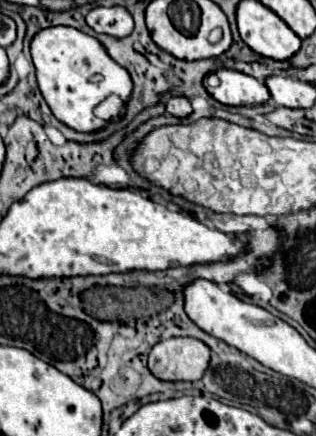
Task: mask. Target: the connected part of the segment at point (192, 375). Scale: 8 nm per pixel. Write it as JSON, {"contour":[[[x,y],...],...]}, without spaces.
{"contour":[[[172,337],[152,347],[148,369],[162,381],[198,381],[210,363],[210,347],[194,337]]]}

